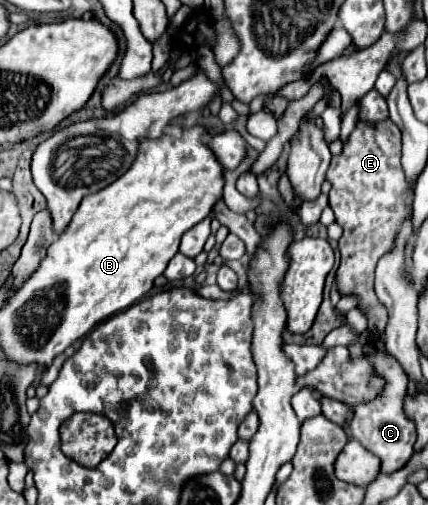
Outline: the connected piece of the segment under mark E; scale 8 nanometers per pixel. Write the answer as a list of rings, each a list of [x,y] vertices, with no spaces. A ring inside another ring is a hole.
[[[390,119],[382,121],[382,125],[362,125],[358,121],[342,153],[332,157],[326,179],[332,183],[328,193],[330,207],[342,227],[342,237],[338,239],[340,267],[336,271],[338,293],[358,297],[358,309],[368,319],[368,329],[382,333],[388,323],[388,313],[374,293],[374,269],[378,259],[394,249],[398,225],[412,211],[412,189],[400,165],[398,127]]]

